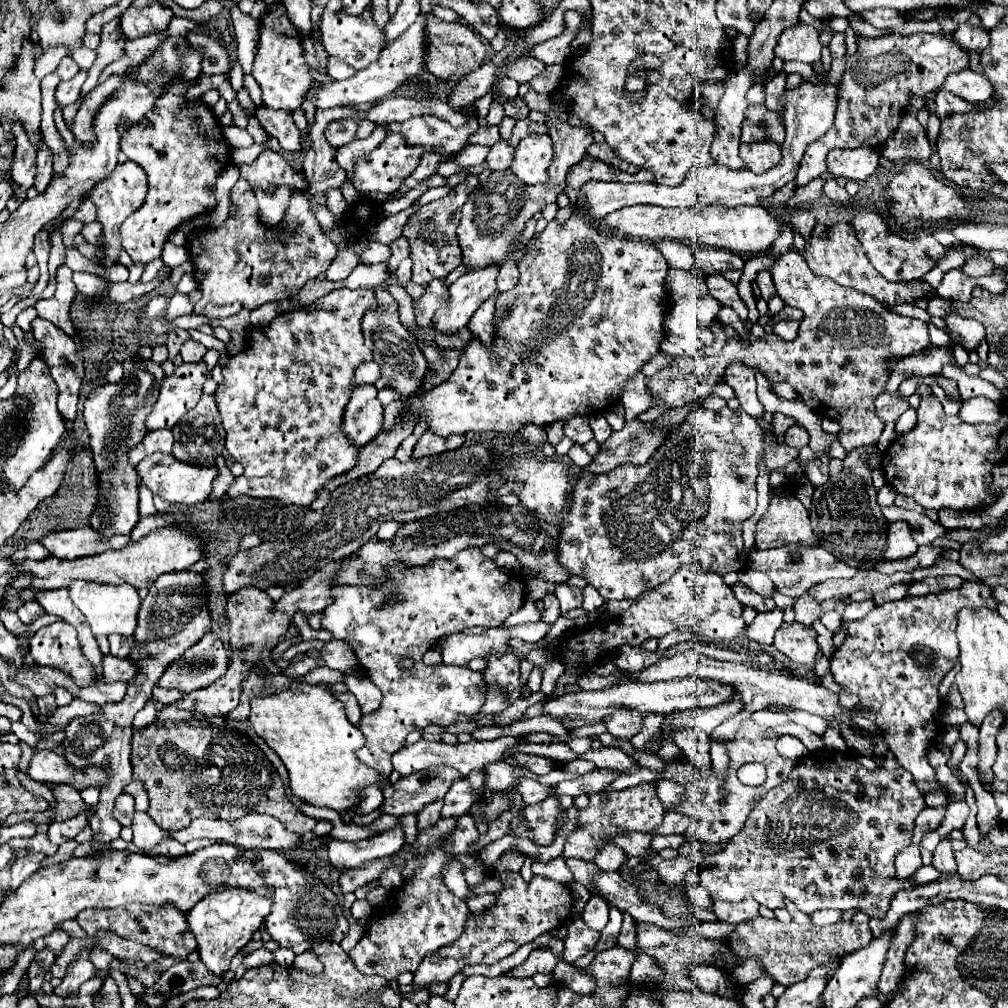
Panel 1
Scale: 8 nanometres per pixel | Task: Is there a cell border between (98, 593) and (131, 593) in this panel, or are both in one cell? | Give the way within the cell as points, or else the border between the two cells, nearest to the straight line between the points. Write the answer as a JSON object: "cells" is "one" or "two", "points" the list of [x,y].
{"cells":"one","points":[[115,597]]}

